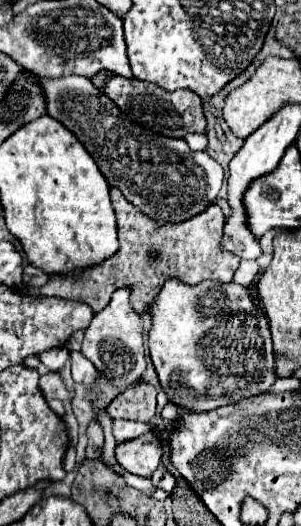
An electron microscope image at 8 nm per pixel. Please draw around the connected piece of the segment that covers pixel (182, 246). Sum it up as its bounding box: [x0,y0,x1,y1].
[26,186,240,314]

